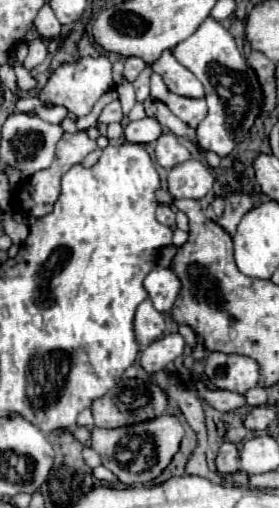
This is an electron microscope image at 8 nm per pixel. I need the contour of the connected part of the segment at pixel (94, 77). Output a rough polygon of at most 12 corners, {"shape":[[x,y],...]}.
{"shape":[[107,56],[59,66],[39,100],[85,116],[113,88]]}

